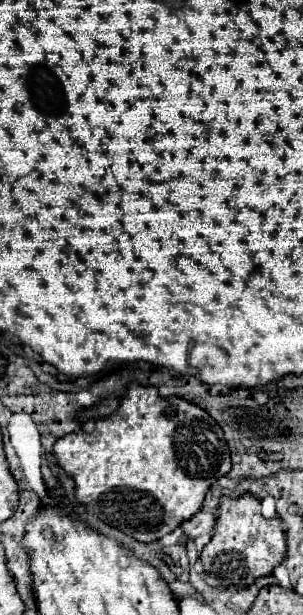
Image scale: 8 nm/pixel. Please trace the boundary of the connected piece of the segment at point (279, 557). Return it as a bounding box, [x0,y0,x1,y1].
[200,493,286,589]

